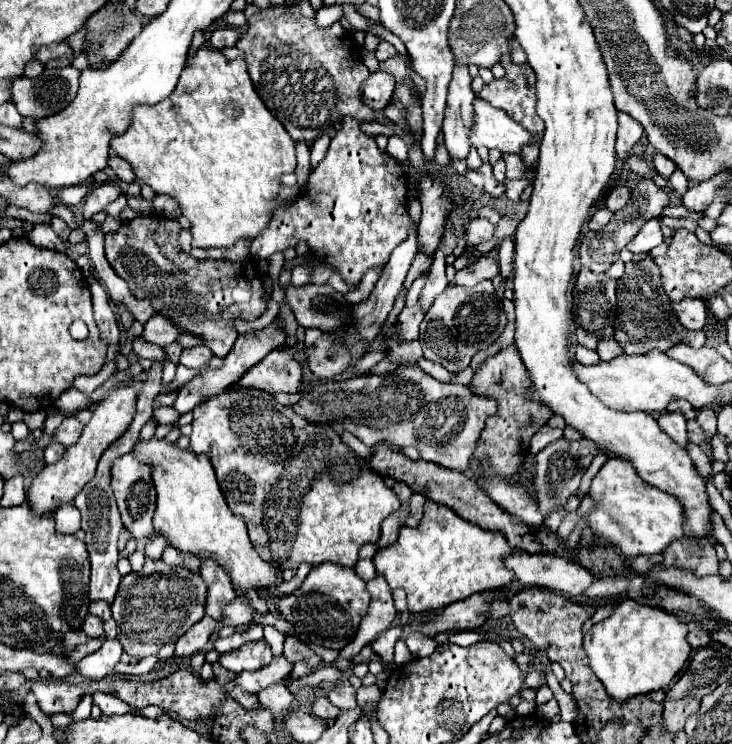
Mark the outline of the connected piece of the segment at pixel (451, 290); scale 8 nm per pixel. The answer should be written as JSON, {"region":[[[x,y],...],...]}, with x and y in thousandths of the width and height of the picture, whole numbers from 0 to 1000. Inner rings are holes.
{"region":[[[658,376],[653,384],[648,384],[648,392],[642,392],[642,387],[637,384],[612,384],[609,392],[593,401],[587,419],[574,435],[574,460],[579,468],[579,481],[596,489],[604,489],[615,500],[628,500],[642,489],[645,478],[653,470],[661,470],[669,462],[675,462],[675,457],[686,449],[691,438],[691,425],[656,425],[658,417],[648,411],[642,411],[642,417],[637,419],[623,422],[617,419],[617,398],[631,398],[631,403],[637,403],[637,398],[642,398],[642,403],[675,403],[678,390],[669,376]],[[623,433],[626,433],[626,441],[623,441]]]}

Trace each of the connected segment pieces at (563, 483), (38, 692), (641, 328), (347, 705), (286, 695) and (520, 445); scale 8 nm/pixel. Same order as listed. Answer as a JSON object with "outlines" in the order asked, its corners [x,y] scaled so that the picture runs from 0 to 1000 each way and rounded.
{"outlines":[[[[768,586],[732,610],[730,659],[735,664],[735,683],[738,683],[740,694],[749,694],[754,685],[768,683],[773,677],[776,667],[781,667],[790,659],[795,637],[801,634],[801,629],[806,626],[806,621],[811,618],[811,613],[817,608],[820,608],[820,602],[809,591],[801,591],[801,589],[776,591]]],[[[49,914],[41,922],[41,930],[49,935],[52,949],[60,960],[98,957],[112,938],[112,927],[90,914]]],[[[891,344],[872,352],[855,352],[852,371],[844,374],[844,427],[839,433],[839,457],[855,476],[883,476],[893,468],[910,473],[923,462],[940,462],[945,468],[959,468],[964,462],[964,446],[932,441],[921,419],[915,419],[915,409],[918,403],[904,387],[902,366]]],[[[467,914],[456,927],[448,930],[448,941],[462,949],[464,954],[484,954],[486,952],[486,927],[478,922],[475,914]]],[[[372,919],[369,925],[361,925],[358,930],[352,930],[352,938],[355,938],[355,946],[366,952],[377,968],[385,968],[388,962],[393,962],[404,946],[402,933],[388,919]]],[[[694,465],[683,470],[680,476],[664,481],[658,492],[648,500],[645,508],[645,527],[656,532],[669,532],[680,540],[680,554],[664,565],[664,575],[658,578],[653,602],[648,613],[664,616],[680,640],[699,640],[708,634],[710,624],[719,616],[721,608],[721,594],[724,589],[746,570],[746,565],[754,559],[754,551],[749,546],[740,546],[738,540],[727,540],[719,535],[719,522],[721,522],[721,500],[708,478],[705,465]]]]}

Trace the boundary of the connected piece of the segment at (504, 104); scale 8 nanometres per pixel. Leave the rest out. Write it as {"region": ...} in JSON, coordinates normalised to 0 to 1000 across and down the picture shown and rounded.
{"region":[[[689,75],[686,89],[691,102],[664,113],[656,124],[656,132],[694,151],[694,156],[719,175],[740,183],[743,167],[732,153],[732,108],[727,91],[721,86],[702,86],[697,75]]]}

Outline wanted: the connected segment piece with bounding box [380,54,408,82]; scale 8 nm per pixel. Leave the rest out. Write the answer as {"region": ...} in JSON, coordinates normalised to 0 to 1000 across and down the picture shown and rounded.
{"region":[[[546,73],[538,75],[538,78],[533,78],[533,81],[527,81],[527,83],[519,83],[519,94],[536,99],[541,105],[541,110],[546,110],[549,105],[557,105],[557,99],[555,99],[555,83],[552,83],[552,78]]]}

